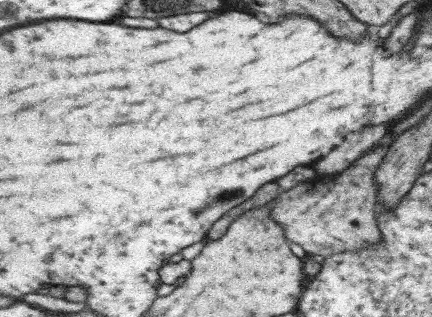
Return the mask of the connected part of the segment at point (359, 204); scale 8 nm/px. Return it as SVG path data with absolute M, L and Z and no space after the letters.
M386 145L372 149L348 168L335 175L316 175L281 191L272 208L272 218L283 226L288 241L302 254L330 256L343 251L358 251L368 244L380 242L374 212L377 185L374 171L387 153Z

